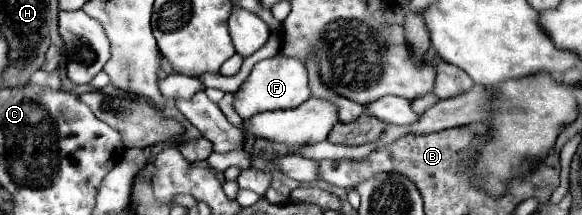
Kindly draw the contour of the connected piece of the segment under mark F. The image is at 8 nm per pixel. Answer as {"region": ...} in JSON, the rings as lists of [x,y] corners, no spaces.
{"region":[[[274,56],[274,58],[258,62],[252,68],[250,76],[242,82],[242,86],[234,94],[234,110],[238,112],[240,118],[248,118],[260,112],[268,112],[268,110],[298,108],[308,98],[310,98],[310,90],[308,90],[306,66],[302,66],[298,60],[292,60],[292,58]]]}

